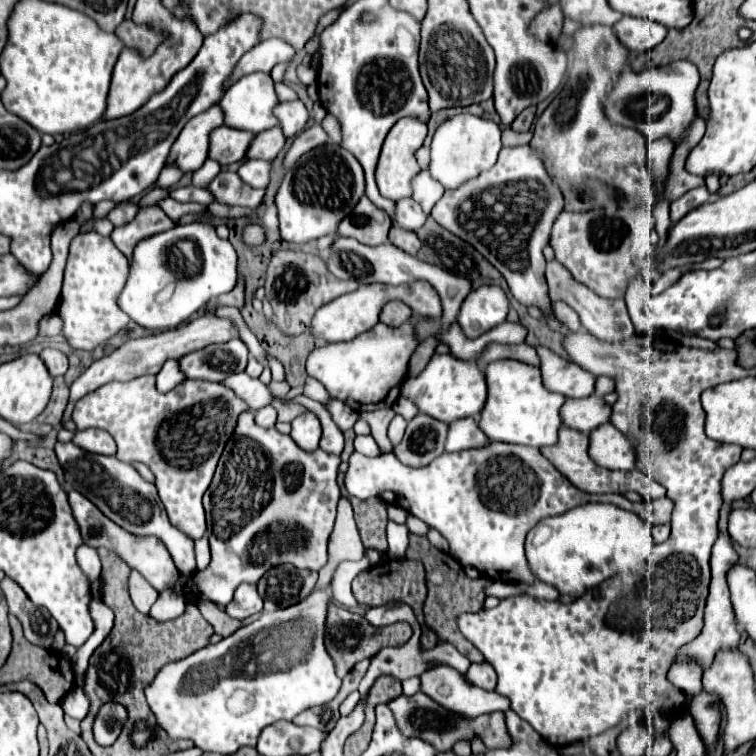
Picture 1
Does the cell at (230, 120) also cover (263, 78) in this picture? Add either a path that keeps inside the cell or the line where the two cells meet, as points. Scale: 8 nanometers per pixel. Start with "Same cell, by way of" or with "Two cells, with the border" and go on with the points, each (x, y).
Same cell, by way of (252, 97)

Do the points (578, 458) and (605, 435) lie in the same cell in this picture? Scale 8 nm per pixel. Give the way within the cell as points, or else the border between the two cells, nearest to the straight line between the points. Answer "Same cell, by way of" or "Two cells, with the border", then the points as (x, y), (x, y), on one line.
Two cells, with the border (589, 434), (590, 445), (588, 452), (591, 459), (599, 467), (623, 471), (637, 468)

